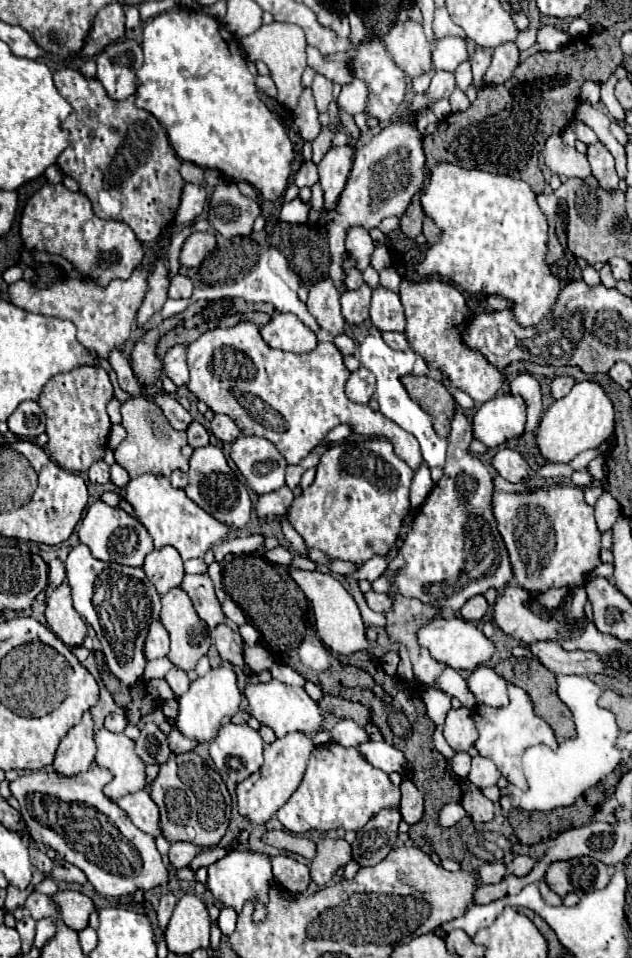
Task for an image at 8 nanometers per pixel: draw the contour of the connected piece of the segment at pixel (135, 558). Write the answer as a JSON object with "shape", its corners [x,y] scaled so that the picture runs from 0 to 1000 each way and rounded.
{"shape":[[[150,523],[141,533],[131,540],[131,546],[122,554],[128,567],[134,567],[150,584],[160,586],[182,586],[191,590],[207,590],[207,592],[223,592],[226,584],[233,577],[242,575],[242,565],[233,552],[204,535],[185,529],[172,529],[163,523]]]}

